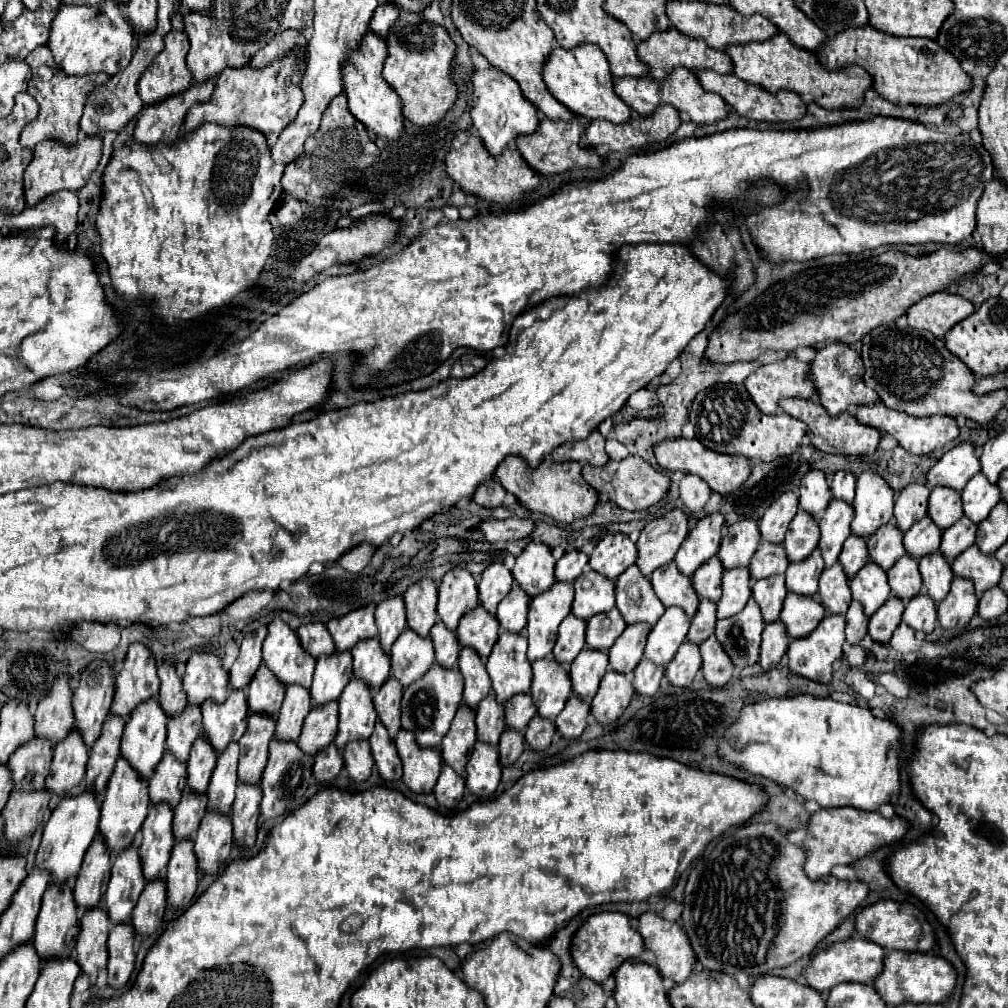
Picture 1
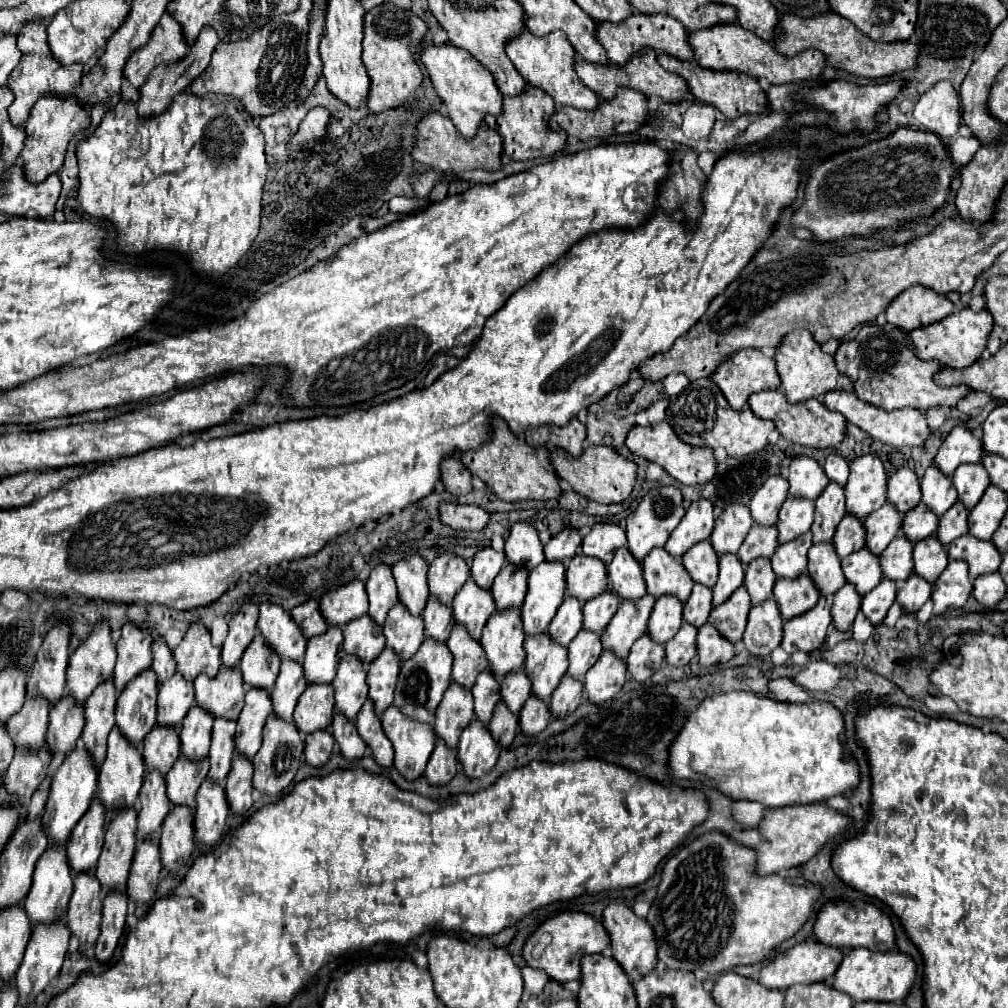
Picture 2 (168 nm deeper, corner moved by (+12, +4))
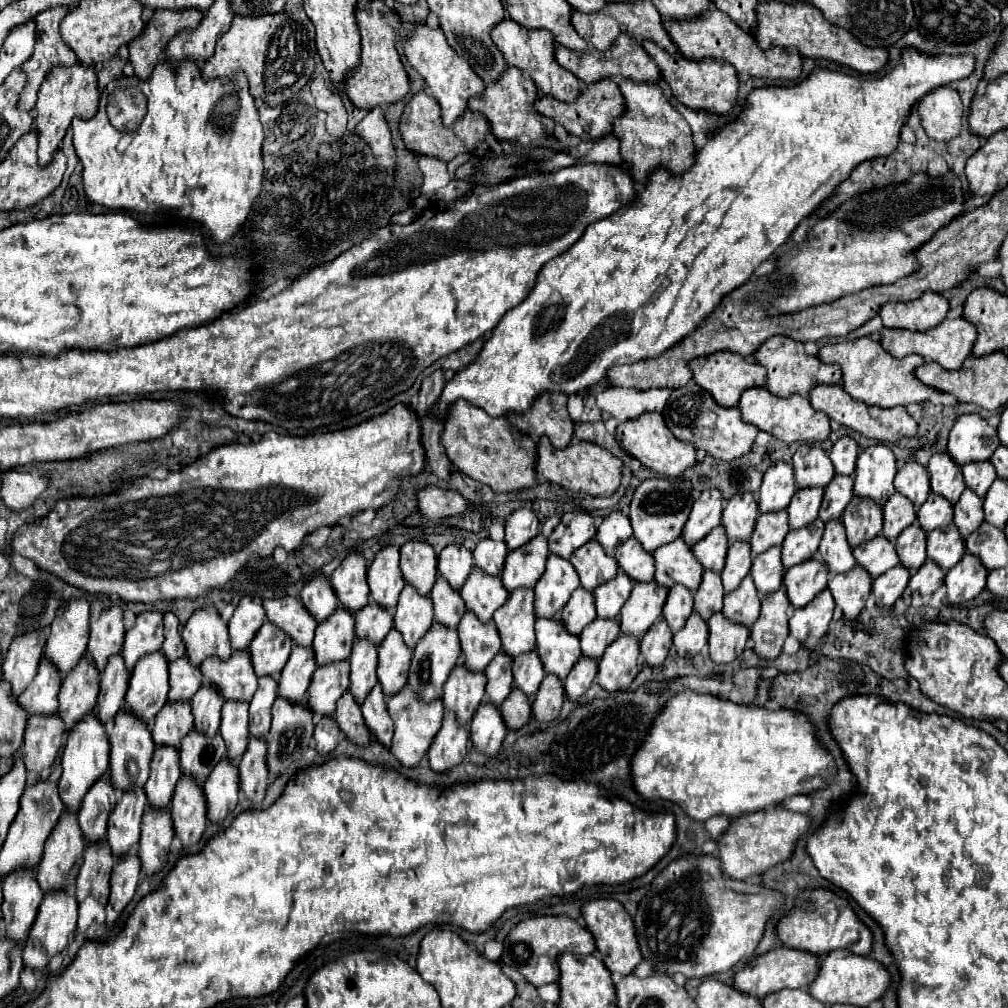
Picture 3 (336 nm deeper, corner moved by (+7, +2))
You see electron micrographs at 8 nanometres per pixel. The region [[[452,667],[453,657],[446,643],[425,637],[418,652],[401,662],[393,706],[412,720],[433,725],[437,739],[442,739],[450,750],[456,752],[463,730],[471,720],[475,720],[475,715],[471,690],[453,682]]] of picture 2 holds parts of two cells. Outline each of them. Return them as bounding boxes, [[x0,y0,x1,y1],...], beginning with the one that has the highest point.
[[393,637,453,725],[434,681,475,752]]

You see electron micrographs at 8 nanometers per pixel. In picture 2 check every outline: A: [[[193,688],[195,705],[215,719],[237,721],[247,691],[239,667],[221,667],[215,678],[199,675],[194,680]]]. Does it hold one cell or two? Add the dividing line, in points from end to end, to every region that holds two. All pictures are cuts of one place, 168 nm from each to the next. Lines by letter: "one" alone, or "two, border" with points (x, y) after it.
A: one

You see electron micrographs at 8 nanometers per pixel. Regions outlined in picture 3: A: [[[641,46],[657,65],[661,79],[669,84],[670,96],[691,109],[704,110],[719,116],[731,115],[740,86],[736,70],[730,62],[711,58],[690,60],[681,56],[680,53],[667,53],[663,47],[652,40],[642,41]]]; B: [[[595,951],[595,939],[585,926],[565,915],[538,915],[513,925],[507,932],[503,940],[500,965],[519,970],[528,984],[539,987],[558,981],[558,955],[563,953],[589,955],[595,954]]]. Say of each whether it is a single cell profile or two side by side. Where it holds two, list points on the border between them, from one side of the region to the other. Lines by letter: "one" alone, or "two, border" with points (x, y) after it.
A: one
B: one

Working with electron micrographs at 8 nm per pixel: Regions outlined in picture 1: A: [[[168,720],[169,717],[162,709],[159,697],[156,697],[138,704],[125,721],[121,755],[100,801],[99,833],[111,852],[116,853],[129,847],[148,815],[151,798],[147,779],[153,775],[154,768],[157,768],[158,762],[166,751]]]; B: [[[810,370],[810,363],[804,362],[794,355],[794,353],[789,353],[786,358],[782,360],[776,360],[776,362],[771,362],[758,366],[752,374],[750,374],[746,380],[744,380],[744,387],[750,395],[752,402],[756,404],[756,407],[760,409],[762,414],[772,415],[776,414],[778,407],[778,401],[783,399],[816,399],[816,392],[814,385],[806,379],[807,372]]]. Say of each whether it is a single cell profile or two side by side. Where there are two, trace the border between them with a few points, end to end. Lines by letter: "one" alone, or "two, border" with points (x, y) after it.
A: two, border (121, 754), (133, 768), (146, 779)
B: one

